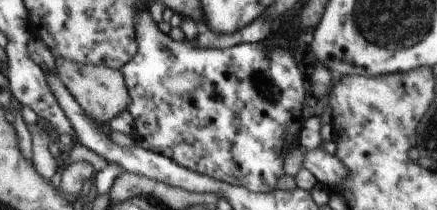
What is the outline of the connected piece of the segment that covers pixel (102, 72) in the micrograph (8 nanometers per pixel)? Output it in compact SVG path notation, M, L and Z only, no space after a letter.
M58 59L56 69L74 101L82 107L84 113L94 123L98 125L108 123L120 111L127 109L130 98L120 70L88 63L76 63L72 59Z

